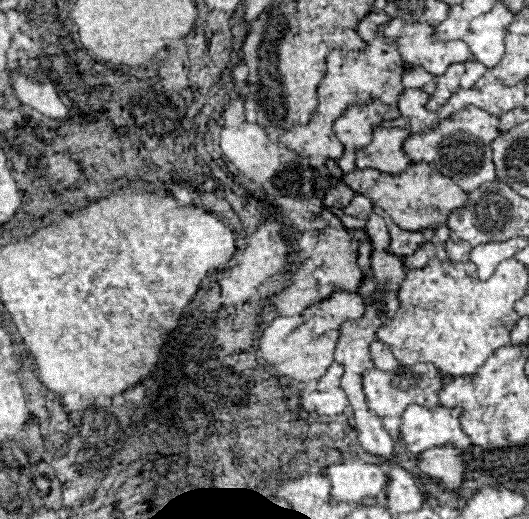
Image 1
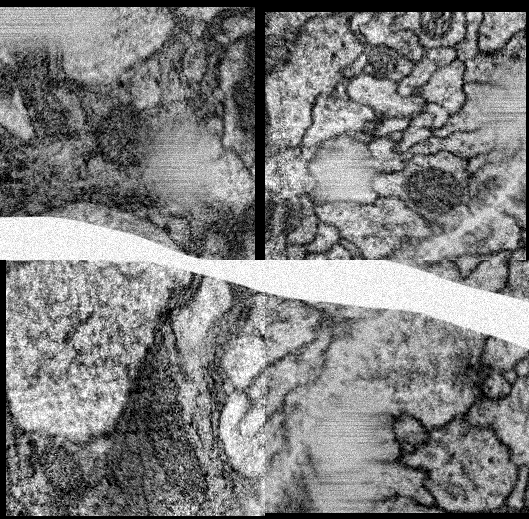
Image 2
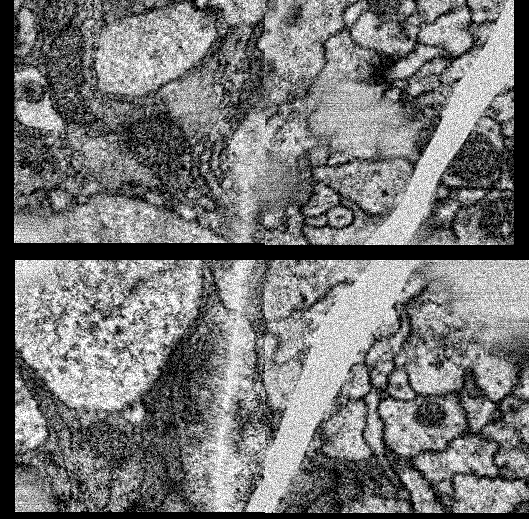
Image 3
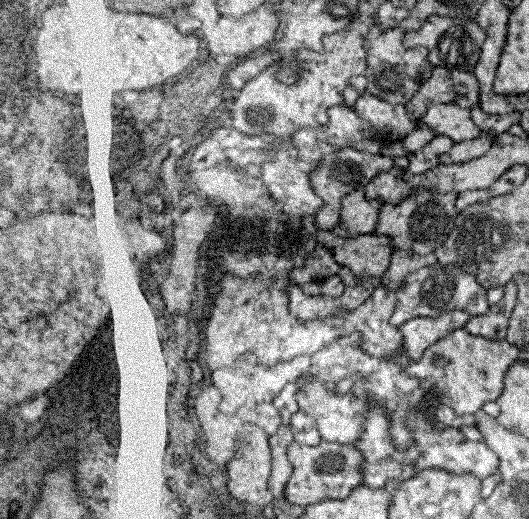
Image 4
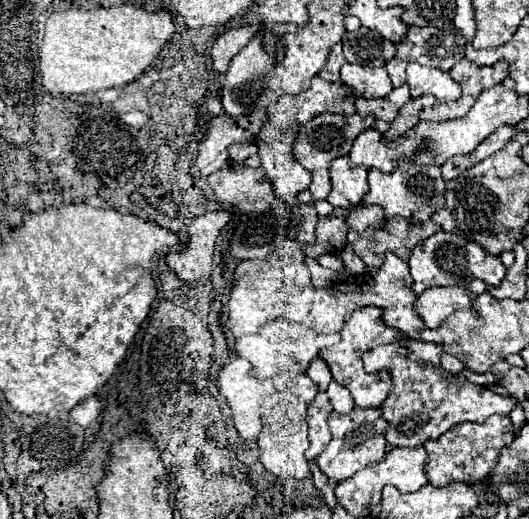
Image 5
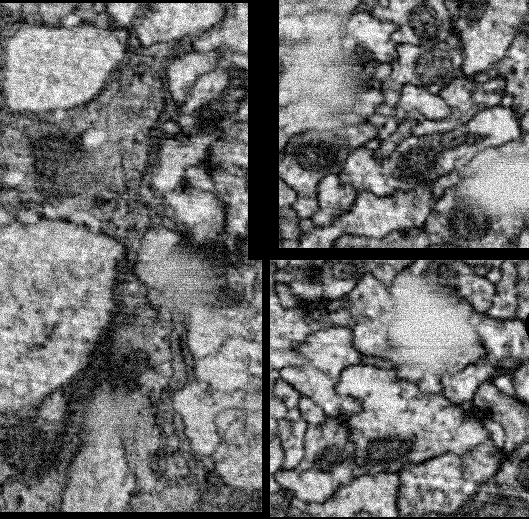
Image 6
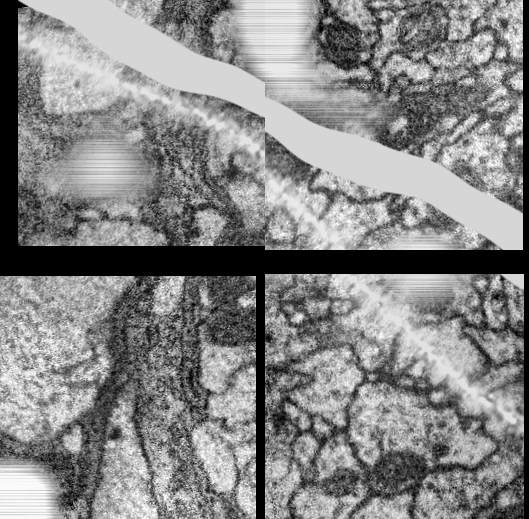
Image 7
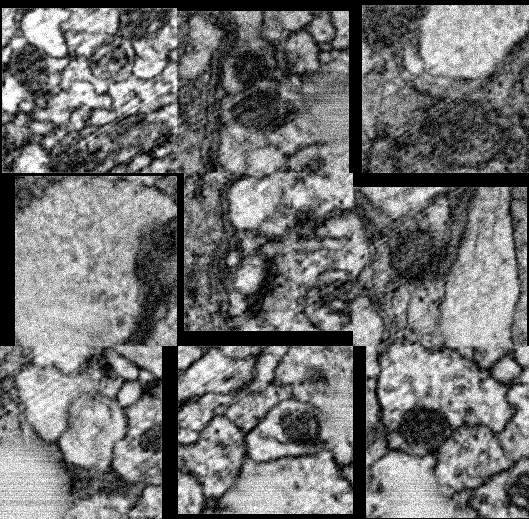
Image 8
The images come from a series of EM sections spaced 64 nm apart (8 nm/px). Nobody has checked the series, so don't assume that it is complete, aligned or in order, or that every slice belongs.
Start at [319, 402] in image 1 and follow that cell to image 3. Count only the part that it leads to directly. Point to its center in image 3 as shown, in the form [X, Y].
[343, 437]

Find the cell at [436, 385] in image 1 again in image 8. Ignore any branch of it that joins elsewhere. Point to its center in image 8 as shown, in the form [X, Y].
[154, 439]

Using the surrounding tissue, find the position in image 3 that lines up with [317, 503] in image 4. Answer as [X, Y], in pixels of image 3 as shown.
[415, 456]

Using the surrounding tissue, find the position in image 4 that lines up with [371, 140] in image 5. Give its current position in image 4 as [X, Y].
[390, 176]

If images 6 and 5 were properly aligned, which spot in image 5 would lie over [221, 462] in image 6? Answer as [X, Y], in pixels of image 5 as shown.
[262, 450]

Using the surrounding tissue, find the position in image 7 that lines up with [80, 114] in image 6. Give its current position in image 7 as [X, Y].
[120, 115]

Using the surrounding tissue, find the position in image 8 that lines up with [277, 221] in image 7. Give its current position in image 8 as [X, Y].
[303, 37]

